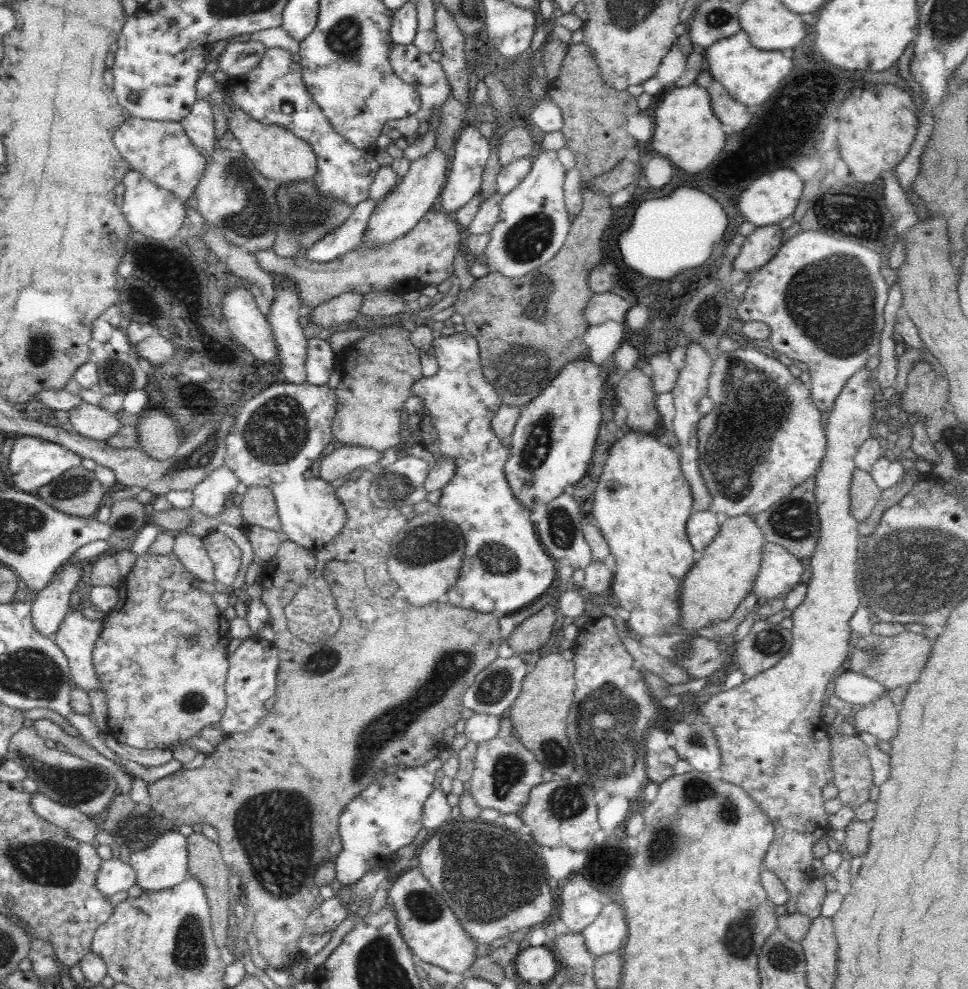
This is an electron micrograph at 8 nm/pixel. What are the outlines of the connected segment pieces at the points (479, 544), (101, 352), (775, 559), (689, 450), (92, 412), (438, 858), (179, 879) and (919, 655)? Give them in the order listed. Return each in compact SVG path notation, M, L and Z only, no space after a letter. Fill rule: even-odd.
M459 328L459 331L452 336L441 336L440 338L434 339L432 342L432 353L436 357L436 362L438 363L439 369L434 376L429 378L422 377L411 389L411 394L414 396L419 396L422 401L424 401L424 414L420 422L419 428L422 436L422 441L420 444L434 456L434 458L451 458L455 463L455 473L454 476L449 480L448 484L442 488L442 496L438 500L437 509L435 511L444 519L453 522L460 528L462 534L464 535L466 541L466 548L464 553L464 558L462 559L462 566L460 567L460 574L457 578L457 581L448 589L448 592L445 596L445 601L453 604L454 606L474 609L478 612L492 612L492 613L501 613L502 612L512 612L530 604L532 600L540 598L542 594L546 594L548 590L554 588L554 580L558 578L558 563L557 561L549 556L549 553L545 551L545 548L542 546L541 541L538 538L537 530L535 529L535 523L530 521L529 516L532 510L526 508L523 505L520 505L520 501L514 497L512 489L508 485L504 474L504 464L510 456L510 449L508 445L499 439L492 430L491 423L500 408L502 400L498 396L498 393L495 391L494 386L491 383L486 381L484 373L482 373L481 366L481 357L479 352L479 347L477 341L466 332L463 328Z
M96 342L96 344L92 344L90 348L92 348L91 356L94 356L94 360L96 360L96 367L98 370L98 388L102 393L124 394L133 388L133 371L130 366L128 366L128 362L122 362L122 358L124 358L124 356L116 354L108 344L98 344L98 342Z
M766 542L761 555L761 567L752 592L761 603L786 598L790 590L806 580L808 568L805 560L794 556L783 546Z
M688 343L686 348L686 360L684 360L684 368L679 370L678 381L671 390L674 402L674 419L672 420L672 434L678 438L678 449L680 450L680 466L684 472L684 480L690 488L690 494L693 500L700 503L699 511L708 511L712 502L710 497L710 489L704 485L704 480L701 476L701 470L698 468L698 423L702 419L702 415L698 412L698 403L703 396L707 396L707 388L709 384L708 378L713 366L712 356L700 346L700 344Z
M85 401L84 404L80 404L80 408L70 410L69 413L73 430L97 441L109 439L122 427L115 414L87 404Z
M460 817L442 824L418 854L421 874L455 912L464 930L480 945L488 945L518 930L535 928L536 924L548 918L554 908L550 886L546 884L544 860L510 832L501 823L492 824Z
M178 831L162 832L148 848L131 852L130 866L136 870L136 885L144 893L159 892L173 888L186 881L188 876L187 840Z
M905 631L897 636L878 636L870 632L866 637L853 638L845 669L862 673L887 689L894 689L916 682L930 656L931 646L923 634Z

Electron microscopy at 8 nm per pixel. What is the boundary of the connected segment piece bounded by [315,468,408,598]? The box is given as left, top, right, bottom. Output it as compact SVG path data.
M361 468L357 472L346 475L337 484L336 498L345 508L346 524L341 534L335 536L328 544L324 544L323 549L315 553L317 558L315 571L318 575L323 573L325 563L329 560L359 562L365 568L365 583L368 588L374 594L388 598L399 589L387 569L387 558L392 548L391 542L406 526L408 519L400 513L398 508L383 509L372 503L369 498L369 489L373 478L373 472Z

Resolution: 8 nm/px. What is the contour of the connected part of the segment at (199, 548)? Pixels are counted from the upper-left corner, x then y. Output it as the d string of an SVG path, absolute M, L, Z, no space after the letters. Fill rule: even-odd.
M190 531L177 532L173 542L173 553L178 560L195 576L204 582L214 582L214 565L208 556L199 536Z

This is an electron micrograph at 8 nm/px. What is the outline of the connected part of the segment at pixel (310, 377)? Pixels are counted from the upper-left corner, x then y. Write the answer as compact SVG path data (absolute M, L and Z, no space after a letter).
M320 338L308 340L308 356L306 358L307 384L314 386L327 385L336 368L338 356L333 352L330 342Z

